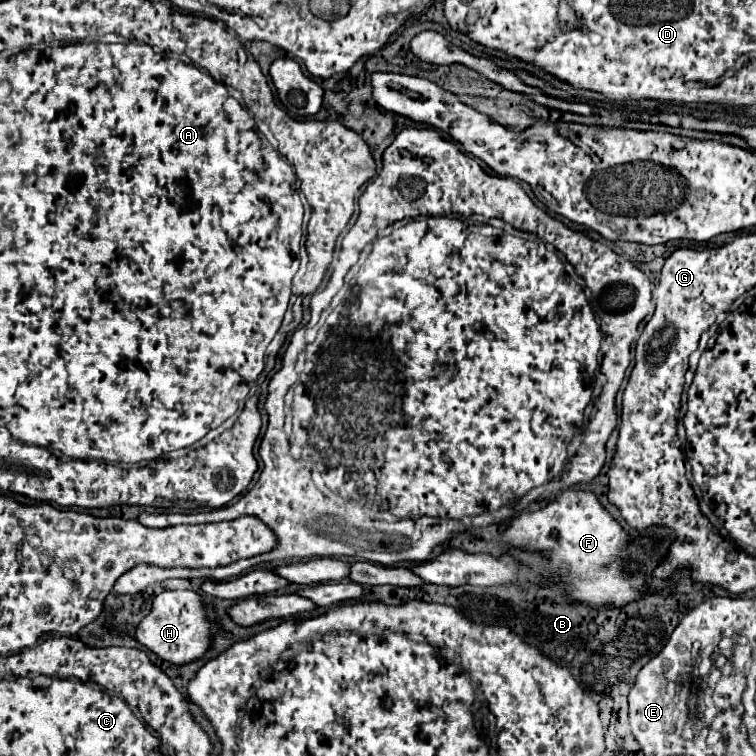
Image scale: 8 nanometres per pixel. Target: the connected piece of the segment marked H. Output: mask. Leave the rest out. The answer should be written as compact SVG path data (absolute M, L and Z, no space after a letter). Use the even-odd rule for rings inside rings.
M164 591L154 599L152 611L136 627L136 639L160 659L174 665L186 665L202 659L212 647L212 625L208 609L196 591Z

